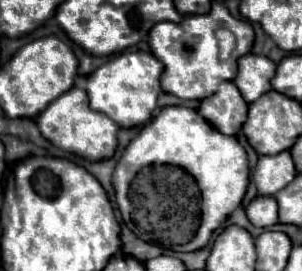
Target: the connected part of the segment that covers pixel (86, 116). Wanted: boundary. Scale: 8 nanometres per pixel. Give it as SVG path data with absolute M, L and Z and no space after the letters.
M72 86L68 92L58 96L44 112L38 114L36 124L46 140L50 140L54 146L74 152L82 158L88 160L106 160L114 156L116 150L116 134L118 134L118 124L112 122L108 116L102 112L96 112L88 104L88 94L86 90Z

